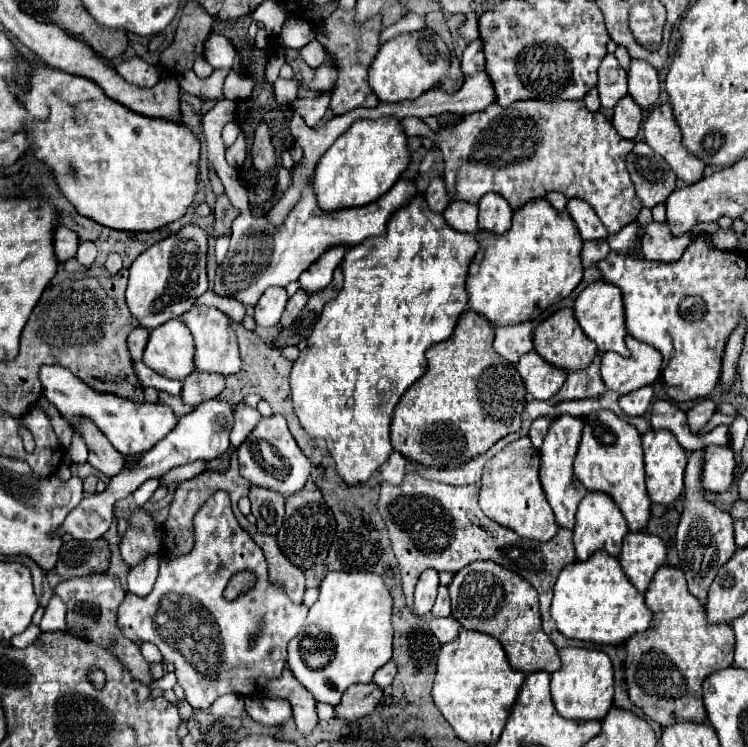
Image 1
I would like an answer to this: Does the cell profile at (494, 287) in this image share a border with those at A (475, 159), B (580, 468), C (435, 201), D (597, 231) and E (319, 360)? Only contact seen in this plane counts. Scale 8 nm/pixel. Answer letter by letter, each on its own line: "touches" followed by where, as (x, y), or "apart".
A: touches (528, 202)
B: apart
C: apart
D: touches (575, 226)
E: touches (468, 269)

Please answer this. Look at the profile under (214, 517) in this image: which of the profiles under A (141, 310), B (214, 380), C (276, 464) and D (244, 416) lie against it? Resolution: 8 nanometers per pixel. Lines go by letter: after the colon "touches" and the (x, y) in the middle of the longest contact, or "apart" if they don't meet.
A: apart
B: apart
C: apart
D: apart

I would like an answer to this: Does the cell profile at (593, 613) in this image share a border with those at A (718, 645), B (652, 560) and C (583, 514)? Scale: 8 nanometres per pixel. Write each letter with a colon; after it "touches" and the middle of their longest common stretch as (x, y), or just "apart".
A: touches (650, 622)
B: touches (628, 578)
C: touches (596, 552)

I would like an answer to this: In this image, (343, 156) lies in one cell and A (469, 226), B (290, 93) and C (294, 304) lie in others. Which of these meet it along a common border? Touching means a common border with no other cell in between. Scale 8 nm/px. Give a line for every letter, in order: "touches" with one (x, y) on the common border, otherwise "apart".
A: apart
B: apart
C: apart

